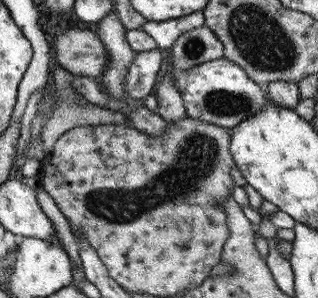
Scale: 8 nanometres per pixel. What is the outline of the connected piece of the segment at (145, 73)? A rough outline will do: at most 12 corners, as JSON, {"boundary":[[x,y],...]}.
{"boundary":[[158,47],[136,53],[125,75],[127,100],[154,87]]}

